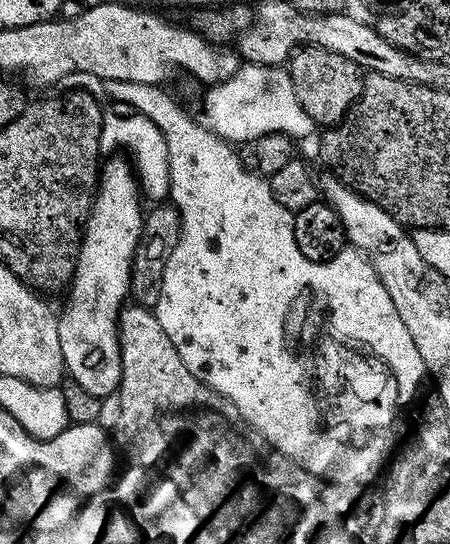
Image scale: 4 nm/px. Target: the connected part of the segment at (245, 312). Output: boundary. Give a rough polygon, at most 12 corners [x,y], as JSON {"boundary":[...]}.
{"boundary":[[103,81],[166,138],[180,237],[154,311],[276,451],[363,486],[366,364],[426,376],[359,248],[294,214],[167,92]]}

